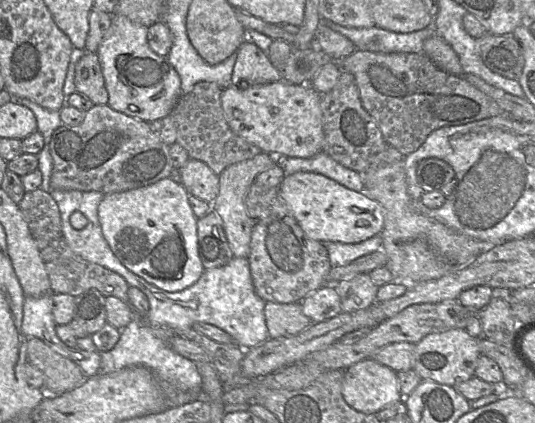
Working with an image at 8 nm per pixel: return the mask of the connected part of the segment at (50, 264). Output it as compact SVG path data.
M40 188L26 192L18 205L43 259L50 280L51 293L77 297L95 289L105 297L116 297L128 303L129 285L121 275L82 258L67 245L62 233L58 205L49 193Z

